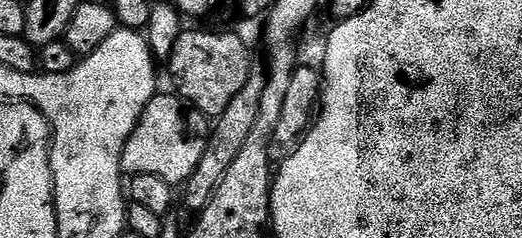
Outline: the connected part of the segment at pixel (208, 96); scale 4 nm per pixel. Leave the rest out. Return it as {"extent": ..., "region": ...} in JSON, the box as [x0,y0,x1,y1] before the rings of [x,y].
{"extent":[168,30,252,117],"region":[[[183,30],[181,37],[176,41],[168,60],[170,75],[174,78],[177,94],[185,99],[190,106],[202,114],[203,117],[217,117],[232,105],[232,97],[244,89],[244,81],[248,81],[252,60],[246,43],[238,35],[229,35],[226,31],[190,31]]]}

